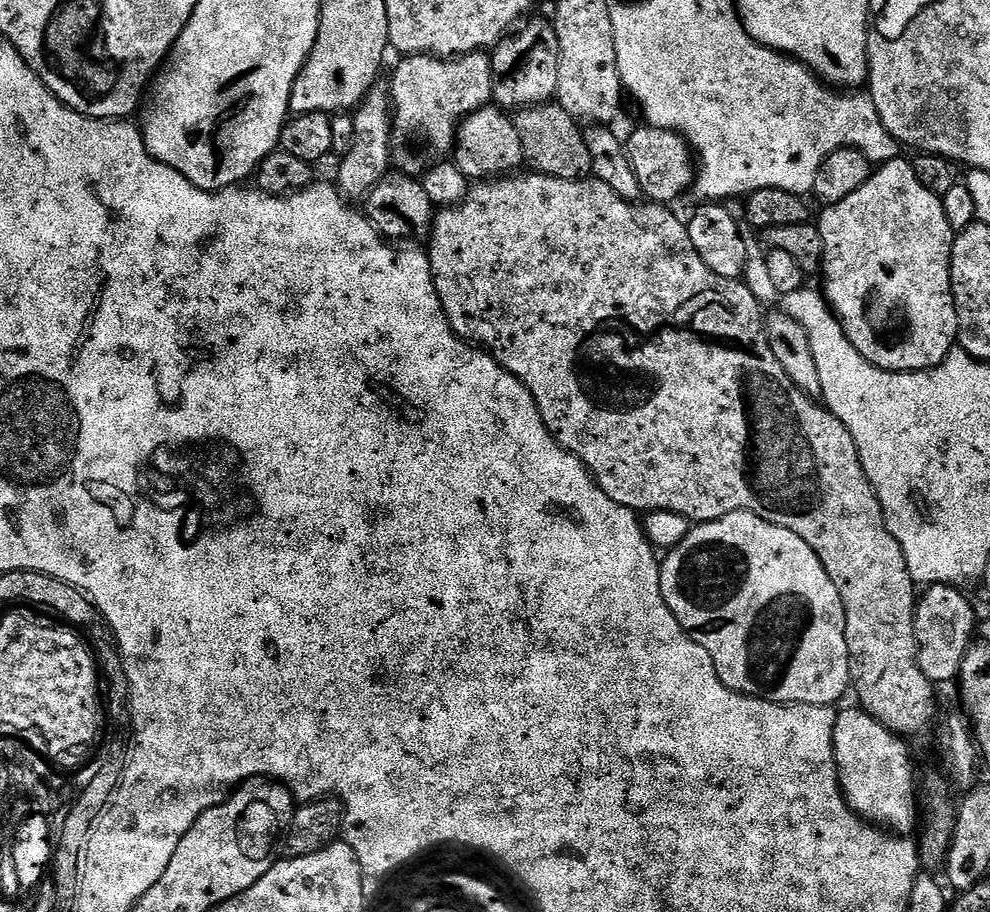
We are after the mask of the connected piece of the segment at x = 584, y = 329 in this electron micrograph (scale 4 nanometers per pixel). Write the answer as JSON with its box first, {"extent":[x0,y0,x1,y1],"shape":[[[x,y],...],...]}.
{"extent":[426,170,936,738],"shape":[[[535,170],[529,176],[508,174],[503,178],[488,178],[469,187],[463,200],[455,206],[444,206],[435,213],[429,242],[426,245],[432,281],[440,295],[442,310],[453,332],[465,342],[479,346],[493,356],[511,376],[517,376],[530,390],[542,414],[542,422],[567,452],[573,452],[591,472],[596,485],[622,506],[637,514],[673,512],[685,516],[689,522],[717,520],[735,512],[753,512],[758,518],[779,528],[790,530],[818,554],[830,582],[838,586],[846,614],[846,650],[850,662],[850,684],[856,688],[859,707],[869,712],[882,726],[896,735],[913,738],[932,720],[936,712],[936,692],[931,680],[922,674],[916,660],[916,601],[918,585],[910,578],[906,554],[890,534],[882,508],[866,474],[850,430],[823,403],[809,398],[782,370],[774,350],[770,350],[764,332],[766,312],[760,300],[747,284],[740,280],[722,278],[698,258],[694,242],[690,242],[687,223],[679,220],[671,207],[651,202],[623,200],[595,178],[563,180],[543,176]]]}

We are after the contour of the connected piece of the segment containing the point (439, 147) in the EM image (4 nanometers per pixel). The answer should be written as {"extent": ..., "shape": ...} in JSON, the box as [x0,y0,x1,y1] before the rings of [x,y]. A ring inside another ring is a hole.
{"extent":[390,51,492,177],"shape":[[[487,51],[467,52],[465,56],[441,58],[408,54],[392,72],[390,99],[392,102],[392,164],[395,171],[408,176],[423,177],[433,164],[443,161],[453,151],[456,129],[461,120],[492,100],[492,62]]]}

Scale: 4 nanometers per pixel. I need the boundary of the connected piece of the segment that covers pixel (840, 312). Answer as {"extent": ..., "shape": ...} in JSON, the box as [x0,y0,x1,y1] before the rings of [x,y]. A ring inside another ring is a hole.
{"extent":[818,158,956,372],"shape":[[[897,158],[879,165],[873,171],[871,178],[850,198],[842,198],[842,202],[827,205],[823,209],[820,220],[818,216],[818,227],[822,234],[822,246],[824,247],[824,258],[822,261],[822,277],[824,276],[824,288],[822,295],[828,301],[829,308],[836,314],[840,321],[846,338],[870,362],[874,367],[881,368],[883,372],[925,372],[927,368],[936,368],[948,357],[948,351],[956,344],[956,303],[952,293],[952,275],[950,274],[950,262],[952,261],[952,242],[954,233],[950,222],[946,222],[946,210],[941,197],[935,196],[922,182],[918,182],[918,174],[914,174],[911,163],[904,158]]]}

